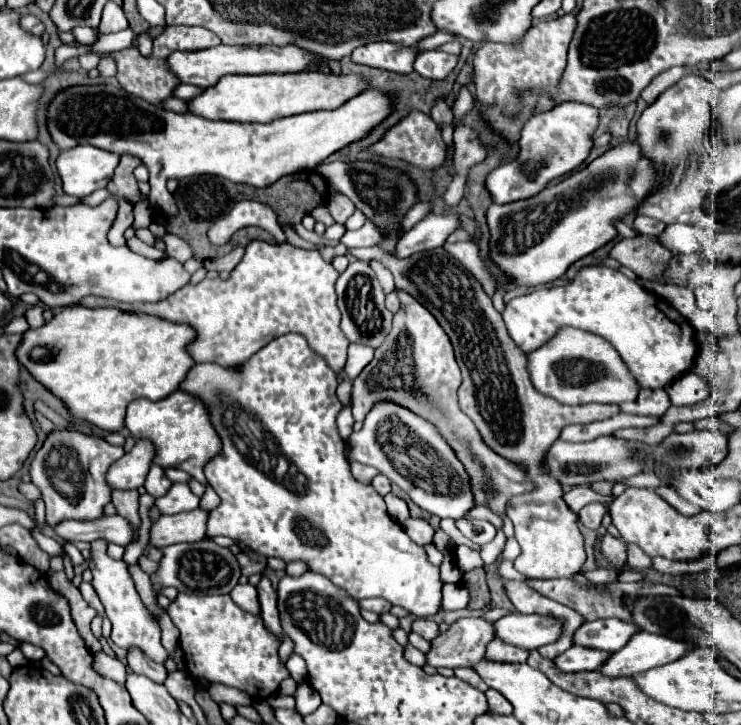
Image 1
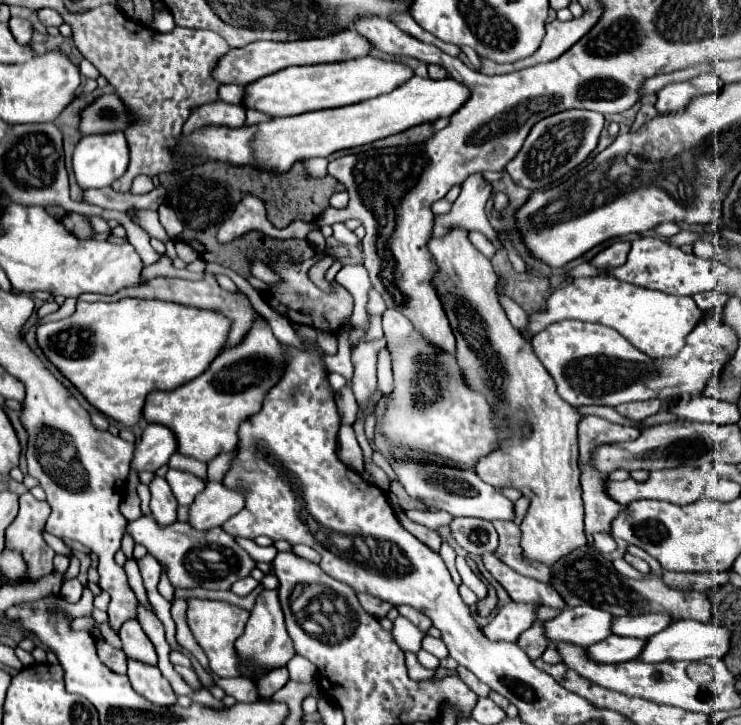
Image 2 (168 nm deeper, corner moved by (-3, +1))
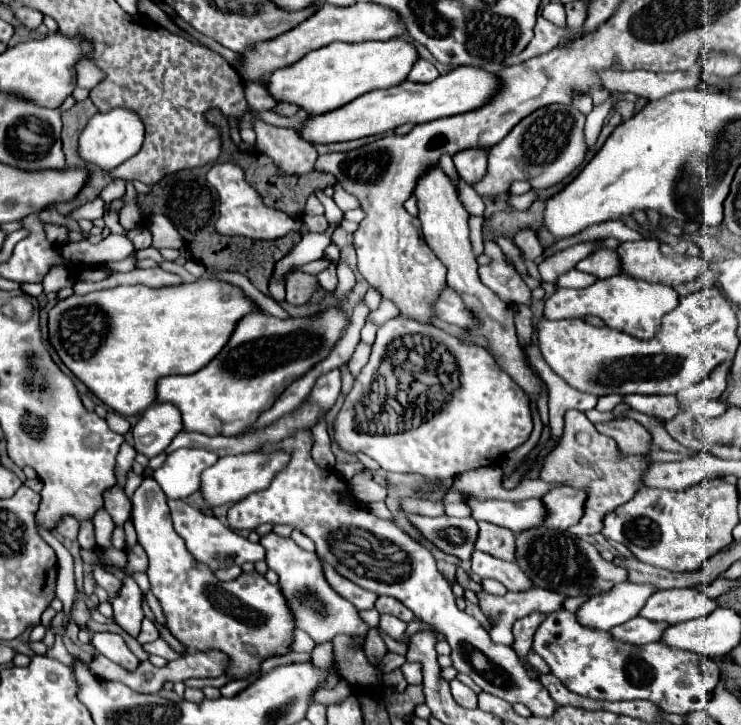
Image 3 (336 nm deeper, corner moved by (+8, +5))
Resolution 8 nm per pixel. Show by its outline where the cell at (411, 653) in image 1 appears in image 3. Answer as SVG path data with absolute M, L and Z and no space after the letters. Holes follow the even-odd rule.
M404 663L400 667L404 679L408 681L408 685L422 685L422 673L420 673L420 665L416 663Z

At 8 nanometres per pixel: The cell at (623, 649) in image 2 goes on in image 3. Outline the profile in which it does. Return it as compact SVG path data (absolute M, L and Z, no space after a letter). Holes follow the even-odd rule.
M634 617L634 619L626 621L624 625L610 629L610 633L614 637L620 637L620 641L644 645L644 643L660 641L666 627L668 627L668 623L664 623L664 621L650 621L650 619L644 619L644 617Z

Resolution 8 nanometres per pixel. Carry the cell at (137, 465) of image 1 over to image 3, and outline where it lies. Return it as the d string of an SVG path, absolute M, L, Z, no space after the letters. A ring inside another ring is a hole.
M154 403L134 427L134 449L146 457L162 453L182 429L182 415L172 403Z

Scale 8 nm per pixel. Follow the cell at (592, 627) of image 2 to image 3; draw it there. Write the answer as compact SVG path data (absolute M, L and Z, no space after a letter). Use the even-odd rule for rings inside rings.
M620 583L614 589L600 593L586 601L576 615L582 625L596 625L596 629L612 629L634 619L646 605L648 597L658 589L652 583Z

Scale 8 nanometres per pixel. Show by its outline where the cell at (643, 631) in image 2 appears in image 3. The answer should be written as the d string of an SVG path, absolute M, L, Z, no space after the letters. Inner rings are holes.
M660 589L648 599L640 615L650 621L668 621L672 625L706 617L716 607L718 603L700 589Z

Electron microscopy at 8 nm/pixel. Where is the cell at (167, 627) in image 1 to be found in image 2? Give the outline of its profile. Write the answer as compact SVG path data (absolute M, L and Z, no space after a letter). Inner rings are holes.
M139 517L139 519L135 519L135 521L129 521L127 523L127 527L125 527L125 533L127 535L131 535L133 537L133 541L135 543L139 543L139 545L145 545L147 549L149 549L149 553L165 567L165 571L167 571L167 577L169 577L169 581L171 581L171 585L175 587L175 589L193 589L193 587L203 587L203 589L209 589L209 591L227 591L227 589L231 589L231 585L235 583L235 581L239 581L239 579L243 579L243 577L247 577L249 575L249 571L255 567L255 561L233 541L233 537L231 535L227 535L227 533L223 533L223 529L221 527L215 527L215 529L209 529L209 531L203 531L203 533L199 533L199 531L195 531L195 529L191 529L191 527L187 527L185 523L181 523L181 521L175 521L175 523L171 523L171 525L159 525L155 519L151 519L151 517ZM207 545L209 545L209 551L215 547L215 551L223 551L223 555L225 555L225 551L229 551L231 549L231 559L229 559L229 553L221 559L221 561L217 561L215 565L209 561L207 563L207 555L205 555L205 551L207 551Z

